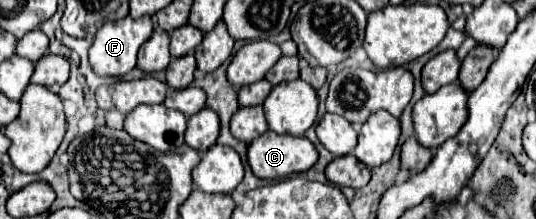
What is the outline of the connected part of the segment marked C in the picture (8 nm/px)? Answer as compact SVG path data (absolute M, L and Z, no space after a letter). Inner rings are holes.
M272 130L264 132L248 144L248 164L258 178L276 180L306 172L318 160L314 144L300 136L280 136Z

